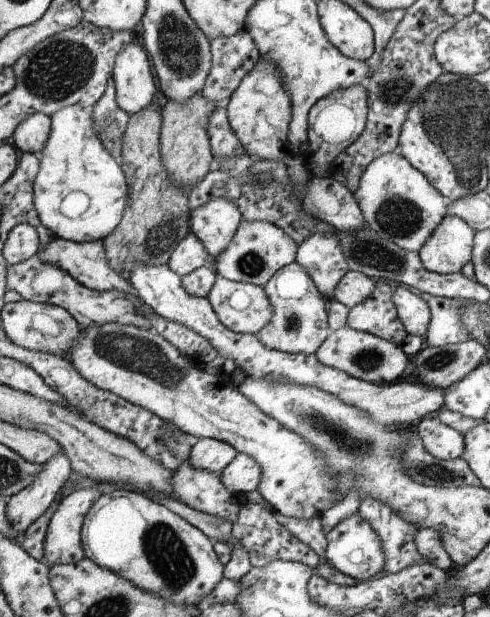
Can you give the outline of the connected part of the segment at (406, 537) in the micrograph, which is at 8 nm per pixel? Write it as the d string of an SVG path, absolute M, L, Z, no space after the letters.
M374 497L364 499L359 511L364 521L372 523L372 527L384 541L387 556L385 573L395 574L425 560L416 545L420 531L416 523L408 523L408 519L392 511L388 503Z

